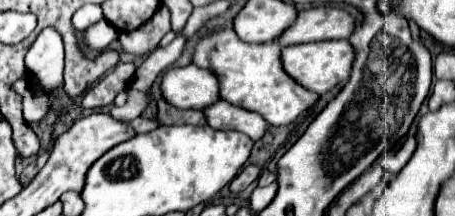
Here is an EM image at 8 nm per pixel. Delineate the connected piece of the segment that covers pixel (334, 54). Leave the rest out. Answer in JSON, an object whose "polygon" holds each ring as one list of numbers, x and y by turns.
{"polygon":[[319,41,319,43,305,43,305,45,289,45,281,53,283,69,303,87,323,95,331,91,335,85,345,83,349,79,355,51,349,41]]}

